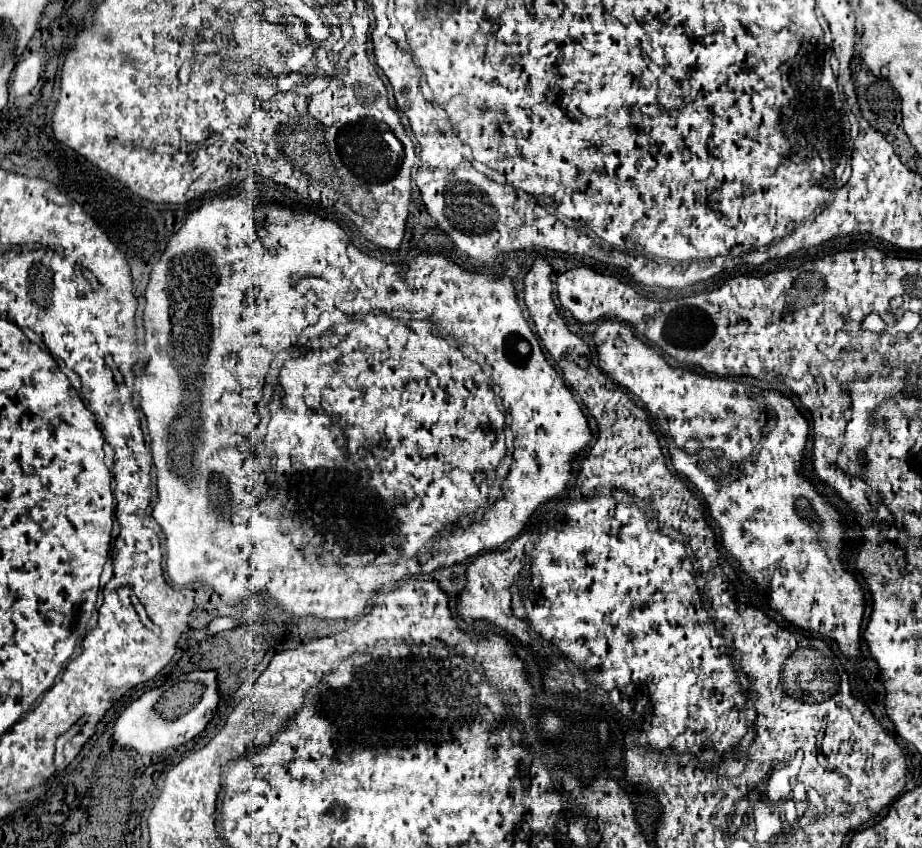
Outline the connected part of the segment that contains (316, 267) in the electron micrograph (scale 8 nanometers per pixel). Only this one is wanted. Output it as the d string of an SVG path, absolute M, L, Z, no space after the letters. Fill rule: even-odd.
M243 192L243 194L241 194L241 196L235 196L235 198L215 198L215 200L211 200L211 202L207 202L207 204L203 204L203 206L201 206L201 208L199 208L199 210L195 210L195 212L193 212L193 214L189 214L189 216L187 216L187 218L185 218L185 222L183 222L183 224L181 224L181 228L179 228L179 230L175 230L175 232L173 232L173 236L171 236L171 240L169 240L169 244L167 244L167 250L165 250L165 252L163 252L163 254L161 254L161 260L159 260L159 262L157 262L157 264L155 264L155 266L153 266L153 272L151 272L151 280L149 280L149 286L147 286L147 290L145 290L145 300L147 300L147 306L145 306L145 316L143 316L143 320L145 320L145 330L147 330L147 338L145 338L145 342L147 342L147 344L145 344L145 348L147 348L147 350L149 350L149 354L153 354L153 356L151 356L151 360L149 360L149 364L147 364L147 374L145 374L145 378L143 378L143 382L141 382L141 392L139 392L139 394L141 394L141 410L143 410L143 412L145 412L145 416L147 416L147 426L149 426L149 436L151 436L151 454L153 454L153 462L155 462L155 470L157 470L157 490L159 490L159 502L157 502L157 506L155 506L155 508L153 508L153 518L155 518L155 520L157 520L157 522L159 522L159 526L161 526L161 528L163 528L163 532L165 532L165 534L167 534L167 536L165 536L165 538L167 538L167 574L169 574L169 578L171 578L171 582L173 582L173 584L179 584L179 586L183 586L183 584L189 584L189 582L195 582L195 580L203 580L203 582L207 582L207 584L209 584L209 586L211 586L211 588L213 588L213 590L215 590L215 592L219 592L219 594L221 594L221 598L223 598L223 600L225 600L225 602L227 602L227 604L241 604L241 606L243 606L243 604L245 604L245 600L247 600L247 598L249 598L249 596L251 596L251 594L253 594L253 592L269 592L269 594L271 594L271 596L273 596L273 598L275 598L275 602L277 602L277 608L281 608L281 610L285 610L285 612L289 612L289 614L293 614L293 616L309 616L309 614L311 614L311 616L317 616L317 618L325 618L325 620L355 620L355 618L359 618L359 616L367 616L367 614L366 614L366 612L367 612L367 610L369 610L369 605L370 605L370 606L371 606L371 607L372 607L372 610L373 610L373 606L375 606L375 602L376 602L376 599L377 599L377 592L383 592L383 590L391 590L391 588L395 588L395 586L397 586L397 582L399 582L399 580L403 580L403 578L413 578L413 577L417 577L417 578L419 578L419 577L420 577L420 575L421 575L421 574L426 574L426 573L423 573L423 572L425 572L425 570L435 570L435 568L439 568L439 566L452 566L452 565L453 565L453 564L456 564L456 563L459 563L459 562L461 562L461 560L465 560L465 558L475 558L475 556L477 556L477 554L481 554L481 552L483 552L483 550L493 550L493 548L497 548L497 546L501 546L501 544L503 544L503 542L507 542L507 540L511 540L511 538L515 538L515 536L519 536L519 532L521 532L521 530L523 530L523 528L525 528L525 524L527 524L527 520L529 520L529 516L531 516L531 514L533 514L533 510L535 510L535 508L537 508L537 506L539 506L539 504L541 504L541 502L545 502L545 500L549 500L549 498L553 498L553 496L559 496L559 494L561 494L561 492L563 492L563 490L565 490L565 486L567 486L567 482L569 482L569 476L571 476L571 474L569 474L569 472L571 472L571 468L569 468L569 466L571 466L571 460L575 460L575 456L577 456L577 454L579 454L579 452L581 452L581 450L583 450L583 448L585 448L585 446L587 446L587 444L589 444L589 440L591 440L591 430L589 430L589 424L587 424L587 418L585 418L585 414L583 414L583 412L581 412L581 408L579 408L579 404L577 404L577 402L575 402L575 400L573 400L573 394L571 394L571 392L569 392L569 388L567 388L567 386L565 386L565 382L563 382L563 380L561 380L561 376L559 376L559 374L557 374L557 372L555 372L555 368L553 368L553 366L551 366L551 364L549 364L549 362L547 362L547 358L545 358L545 356L543 356L543 352L541 352L541 346L539 346L539 342L537 342L537 338L535 338L535 334L533 334L533 332L531 332L531 328L529 328L529 324L527 324L527 320L525 320L525 318L523 318L523 314L521 314L521 308L519 308L519 304L517 304L517 298L515 298L515 290L513 290L513 284L511 284L511 280L509 280L509 278L507 278L507 276L485 276L485 274L471 274L471 272L467 272L467 270L463 270L463 268L461 268L461 266L457 266L457 264L455 264L455 262L451 262L451 260L449 260L449 258L445 258L445 256L441 256L441 254L419 254L419 256L417 256L417 258L415 258L415 260L411 260L411 262L409 262L409 264L397 264L397 266L395 266L395 264L387 264L387 276L381 276L381 260L377 260L377 258L371 258L371 256L367 256L367 254L363 254L363 252L359 252L359 250L357 250L357 248L355 248L355 246L353 246L353 244L351 244L351 242L349 242L349 238L347 238L347 234L345 234L345 232L343 232L343 230L341 230L341 226L337 226L337 224L335 224L335 222L331 222L331 220L325 220L325 218L319 218L319 216L317 216L317 214L297 214L297 212L291 212L291 210L287 210L287 208L279 208L279 206L275 206L275 204L269 204L269 206L257 206L257 204L253 204L253 202L251 202L251 198L249 198L249 196L247 196L247 194L245 194L245 192ZM427 320L429 320L429 322L431 322L431 324L433 324L433 330L435 330L435 332L441 332L441 336L445 336L445 338L439 338L439 336L435 336L435 334L433 334L433 330L431 330L431 324L429 324L429 322L427 322ZM193 332L195 332L195 336L197 336L197 366L195 366L195 372L193 372ZM487 364L489 364L489 366L491 366L491 368L493 368L493 374L491 374L491 376L493 376L493 380L491 380L491 382L493 382L493 384L497 384L497 386L499 386L499 388L501 388L501 404L503 404L503 406L505 406L505 410L507 410L507 412L509 412L509 414L511 414L511 426L509 426L509 428L511 428L511 432L513 432L513 434L515 434L515 442L513 442L513 446L515 446L515 452L513 452L513 464L511 464L511 470L509 470L509 472L507 472L507 476L505 476L505 478L503 478L503 484L501 484L501 490L503 490L503 492L505 492L505 498L503 498L503 500L495 500L495 502L493 502L493 508L488 508L488 509L487 509L487 510L486 510L486 511L485 511L485 512L484 512L484 513L482 513L482 514L476 514L476 515L473 515L473 516L470 516L470 517L469 517L469 518L468 518L468 520L467 520L467 523L465 523L465 522L462 522L462 523L460 523L460 528L459 528L459 526L456 526L456 527L454 527L454 528L453 528L453 529L452 529L452 532L446 532L446 533L444 533L444 534L443 534L443 535L442 535L442 536L441 536L441 540L437 540L437 544L433 544L433 542L435 542L435 536L439 536L439 534L441 534L441 532L443 532L443 530L447 530L447 528L451 528L451 526L455 526L455 524L457 524L457 522L459 522L459 518L463 518L463 516L467 516L467 514L475 514L475 512L479 512L479 510L481 510L481 508L483 508L483 506L485 506L485 504L487 504L487 494L489 494L489 486L487 486L487 484L489 484L489 480L491 480L491 478L493 478L493 476L495 476L495 466L499 466L499 462L501 462L501 458L503 458L503 456L505 456L505 416L503 416L503 412L501 412L501 410L499 410L499 408L497 408L497 404L495 404L495 400L493 400L493 390L489 390L489 388L487 388L487 380L485 380L485 373L486 373L486 374L487 374L487 376L488 376L488 365L487 365ZM270 377L277 377L277 378L278 378L278 384L277 384L277 385L272 385L272 384L271 384L271 383L270 383L270 380L269 380L269 378L270 378ZM263 391L264 391L264 392L266 392L266 393L268 393L268 394L272 394L272 397L271 397L271 398L272 398L272 399L271 399L271 404L269 404L269 410L271 410L271 422L269 422L269 434L271 434L271 442L273 442L273 448L277 448L277 454L275 454L275 456L273 456L273 455L274 455L274 453L272 453L272 452L271 452L271 453L268 453L268 452L266 452L266 447L265 447L265 446L264 446L264 439L258 439L258 436L257 436L257 430L256 430L256 429L257 429L257 426L259 426L259 422L261 422L261 414L259 414L259 410L257 410L257 404L259 404L259 400L261 400L261 396L263 396ZM246 439L248 439L248 450L247 450L247 451L245 451L245 450L243 450L243 442L245 442L245 440L246 440ZM272 457L273 457L273 472L275 472L275 476L277 476L277 482L275 482L275 484L277 484L277 494L279 494L279 500L281 500L281 502L283 502L283 510L285 510L285 512L287 512L287 514L289 514L289 515L288 515L288 517L289 517L289 518L288 518L288 519L287 519L287 520L286 520L286 519L285 519L285 518L283 518L283 519L277 519L277 518L275 518L275 516L273 516L273 514L267 514L267 512L261 512L261 502L263 502L263 501L266 501L266 500L267 500L267 501L269 501L269 500L272 500L272 499L274 499L274 495L275 495L275 494L274 494L274 491L273 491L273 490L272 490L272 489L273 489L273 485L272 485L272 483L270 483L270 482L269 482L269 480L268 480L268 478L269 478L269 474L270 474L270 473L271 473L271 471L272 471L272 470L271 470L271 469L270 469L270 472L269 472L269 473L267 473L267 472L265 472L265 473L264 473L264 471L263 471L263 466L272 466L272 464L271 464L271 460L272 460ZM431 544L433 544L433 548L429 548L429 552L431 552L431 558L425 558L425 556L423 556L423 554L421 554L421 556L417 556L417 554L419 554L419 552L421 552L421 550L423 550L423 548L427 548L427 546L431 546Z

